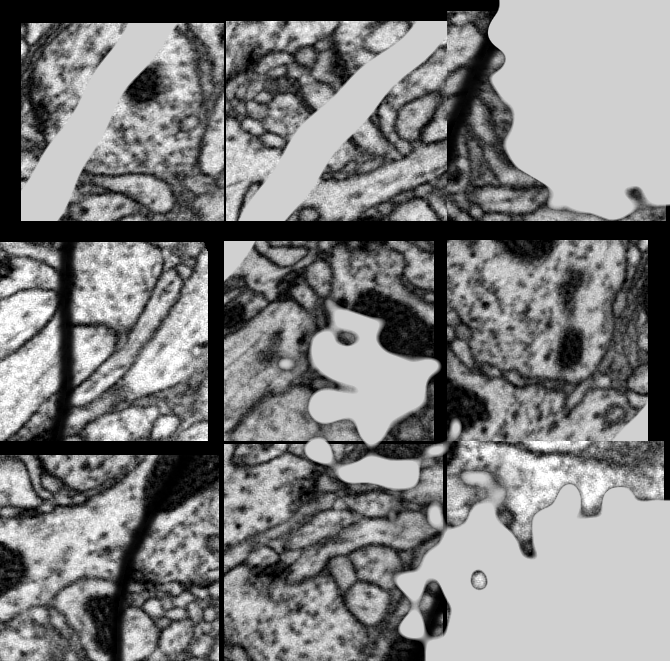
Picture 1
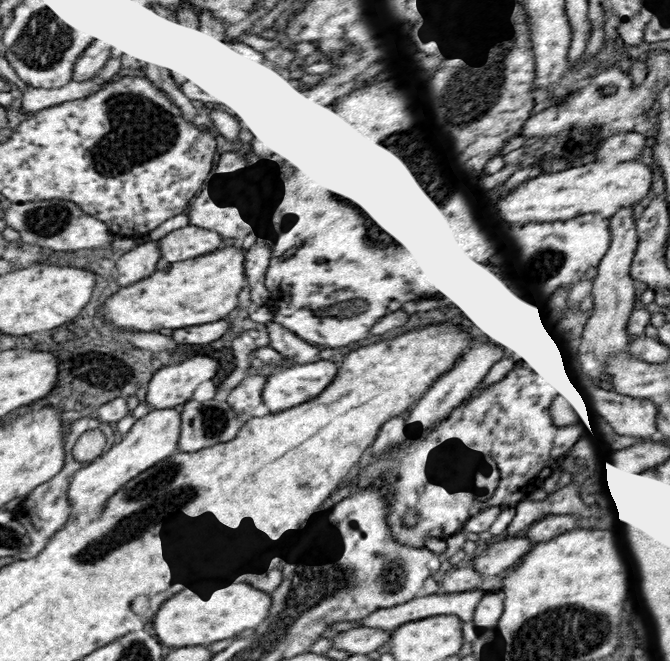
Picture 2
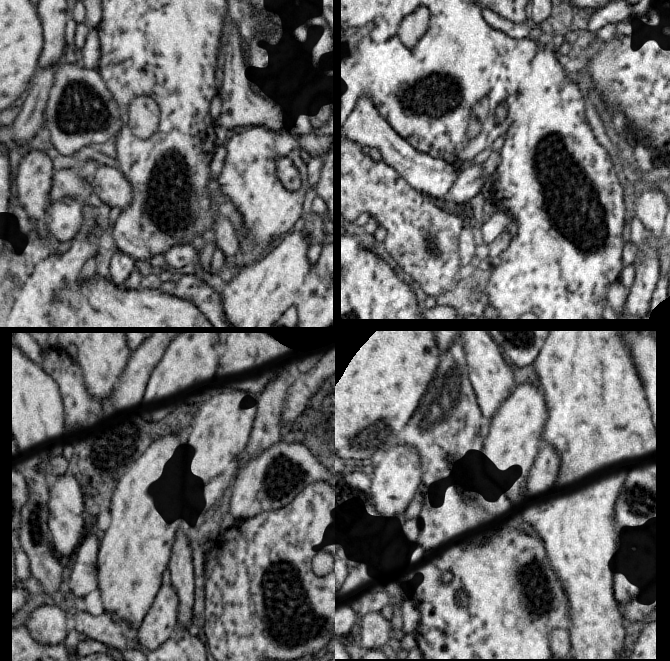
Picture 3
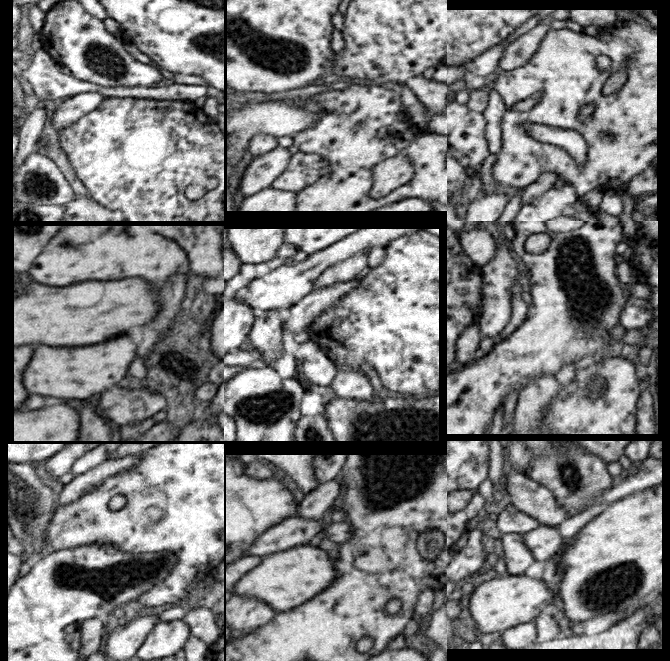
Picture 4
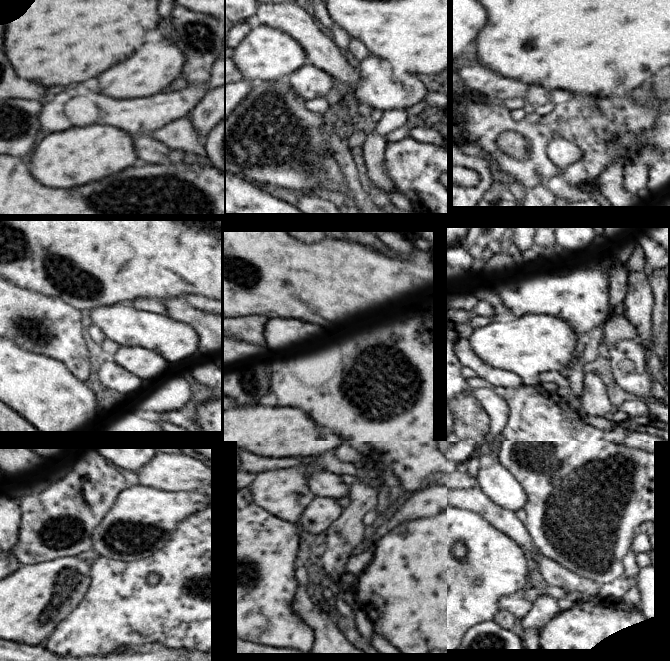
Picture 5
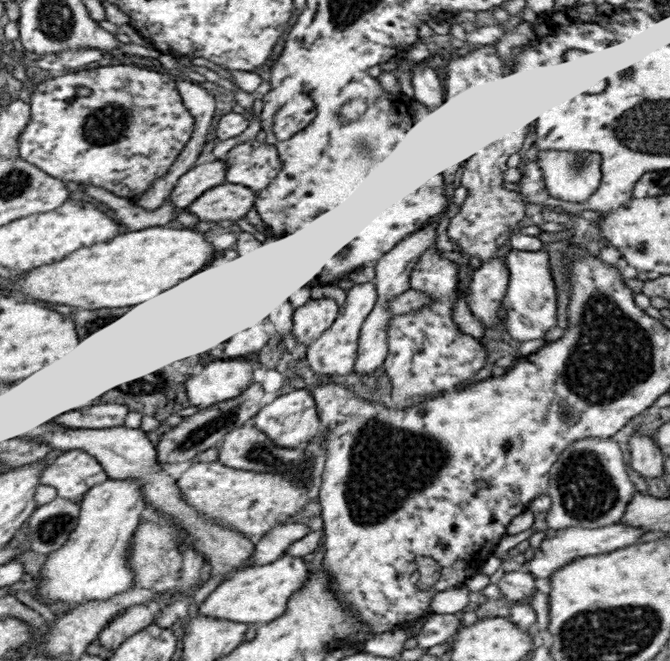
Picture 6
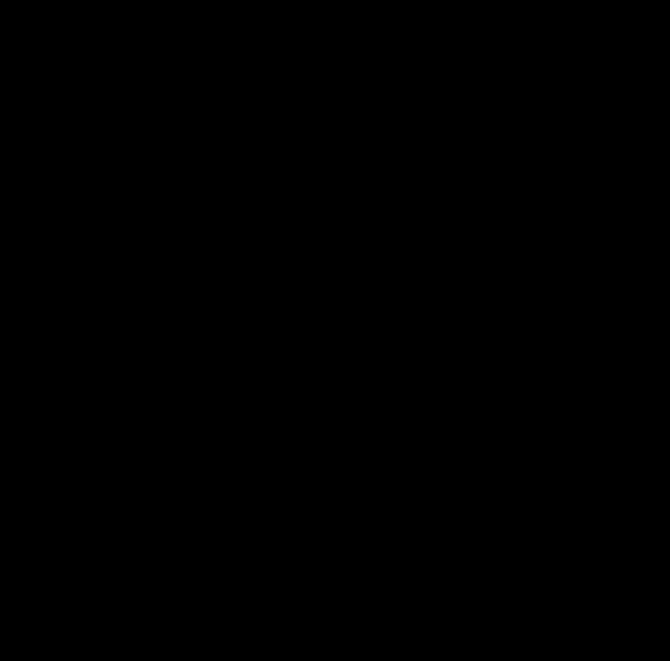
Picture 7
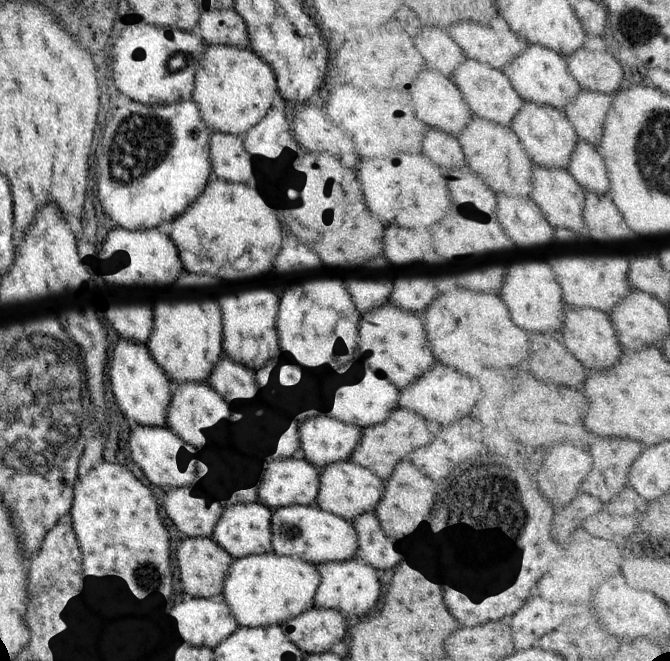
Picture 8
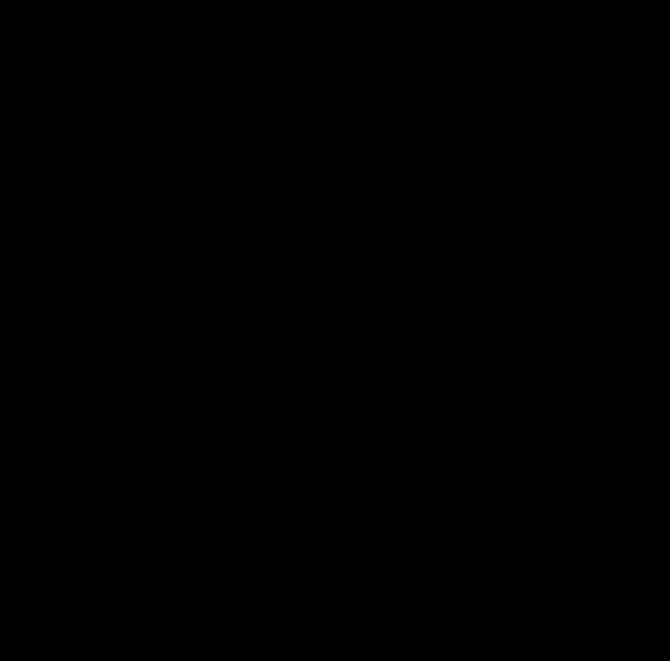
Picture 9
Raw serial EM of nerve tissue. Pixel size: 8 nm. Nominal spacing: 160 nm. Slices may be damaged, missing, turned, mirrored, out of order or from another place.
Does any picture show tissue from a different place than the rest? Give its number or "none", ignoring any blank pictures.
8

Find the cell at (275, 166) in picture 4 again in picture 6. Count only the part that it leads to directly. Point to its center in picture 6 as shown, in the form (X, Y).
(196, 180)

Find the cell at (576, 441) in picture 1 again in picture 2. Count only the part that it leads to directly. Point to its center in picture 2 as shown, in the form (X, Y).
(207, 611)

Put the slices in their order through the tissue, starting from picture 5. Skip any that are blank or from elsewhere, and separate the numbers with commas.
5, 2, 3, 6, 1, 4

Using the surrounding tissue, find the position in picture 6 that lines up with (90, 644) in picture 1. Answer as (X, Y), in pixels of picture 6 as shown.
(612, 483)

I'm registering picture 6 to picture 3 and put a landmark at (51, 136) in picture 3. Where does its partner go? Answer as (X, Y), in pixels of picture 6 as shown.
(637, 498)

